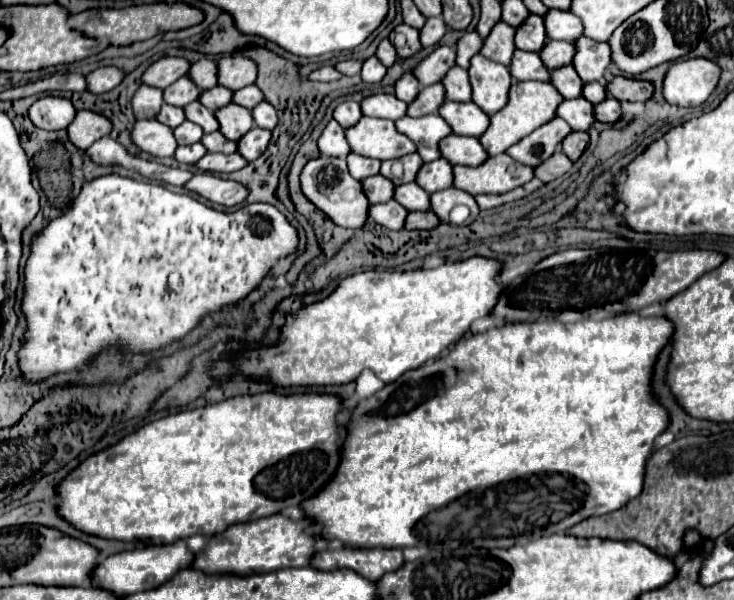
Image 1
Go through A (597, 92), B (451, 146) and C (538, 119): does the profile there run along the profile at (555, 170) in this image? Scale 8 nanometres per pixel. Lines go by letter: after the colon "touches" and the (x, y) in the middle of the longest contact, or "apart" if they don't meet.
A: apart
B: apart
C: apart

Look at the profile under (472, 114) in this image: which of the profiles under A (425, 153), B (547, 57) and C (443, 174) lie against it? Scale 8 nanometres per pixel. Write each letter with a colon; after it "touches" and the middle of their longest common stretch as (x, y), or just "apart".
A: touches (445, 122)
B: apart
C: apart

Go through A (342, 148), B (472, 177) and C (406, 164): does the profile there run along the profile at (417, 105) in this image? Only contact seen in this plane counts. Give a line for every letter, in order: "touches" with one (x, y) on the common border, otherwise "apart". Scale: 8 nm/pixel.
A: apart
B: apart
C: apart

